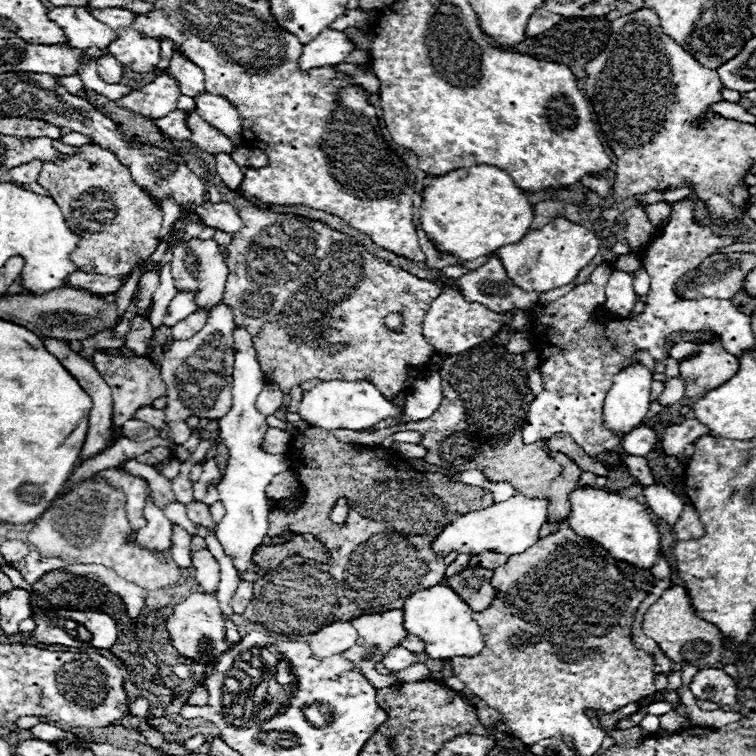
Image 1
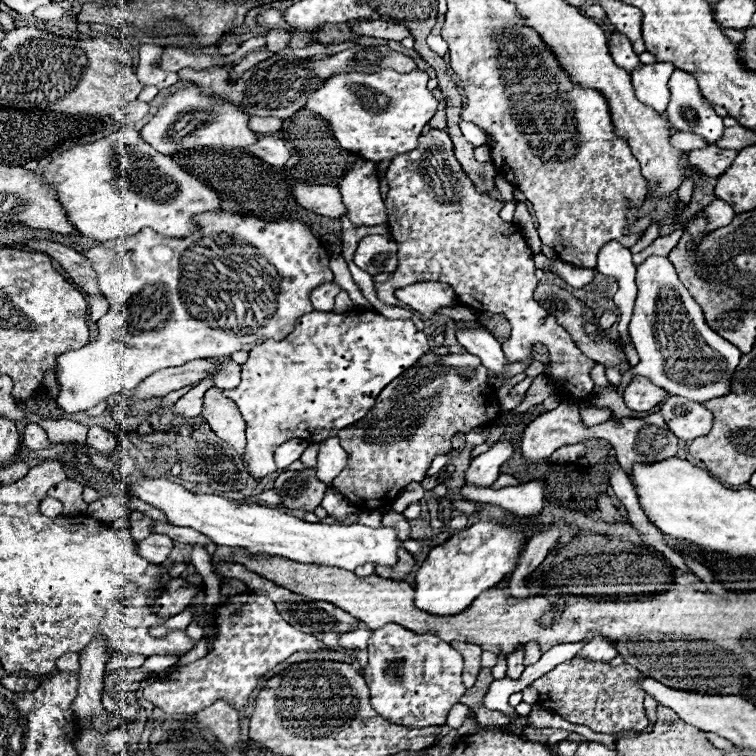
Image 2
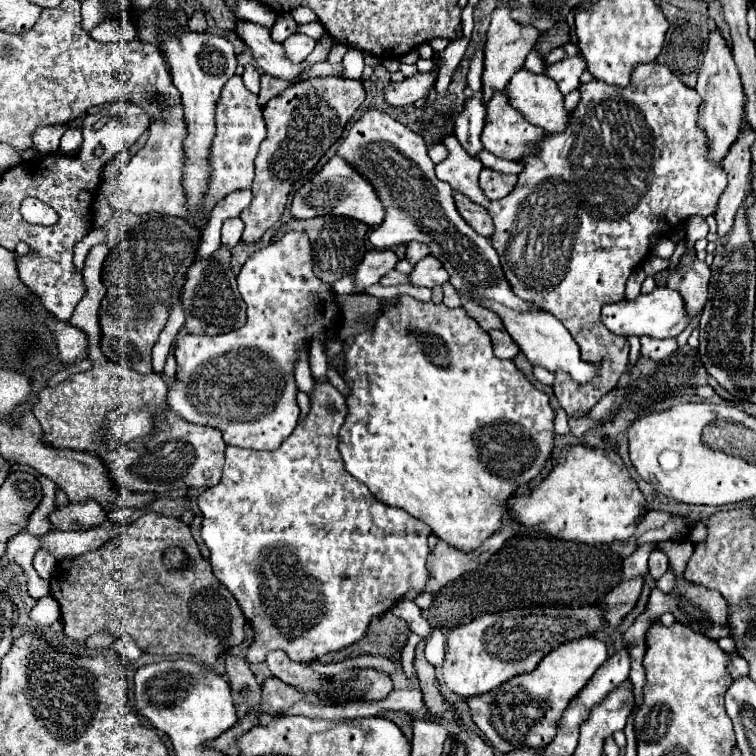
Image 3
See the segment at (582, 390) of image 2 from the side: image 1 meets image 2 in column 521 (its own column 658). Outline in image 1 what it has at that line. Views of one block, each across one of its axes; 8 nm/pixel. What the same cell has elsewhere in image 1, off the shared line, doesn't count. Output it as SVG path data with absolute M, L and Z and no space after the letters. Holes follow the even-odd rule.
M680 200L676 204L672 204L672 212L670 212L670 220L664 228L660 228L660 232L648 242L648 246L638 254L640 256L640 264L642 268L648 272L650 276L650 292L646 296L646 310L636 318L636 320L608 320L608 318L590 318L590 312L596 312L602 308L606 300L605 287L612 272L612 267L609 263L603 262L598 265L598 268L590 274L588 282L570 290L566 296L562 296L560 300L548 304L548 306L536 306L530 314L532 314L532 342L534 346L538 346L540 350L540 372L544 376L544 390L530 402L528 408L528 416L526 416L526 424L522 426L522 438L524 442L532 444L540 438L550 438L552 434L564 432L570 434L574 438L574 442L586 450L592 456L598 456L602 452L614 450L622 436L614 434L606 428L602 414L604 414L604 398L612 386L612 378L614 374L618 374L620 370L624 370L626 366L634 364L632 354L638 348L644 348L652 354L652 358L656 362L664 362L666 364L666 380L674 378L680 374L679 361L672 358L666 350L664 350L664 340L668 334L676 332L676 330L712 330L716 334L720 334L722 346L724 350L728 350L730 354L736 354L742 348L748 348L754 344L754 334L750 330L750 318L744 316L742 312L736 310L736 306L730 300L716 300L716 298L702 298L702 300L682 300L676 294L676 282L678 278L682 278L686 272L690 272L694 266L700 266L700 262L708 256L712 256L716 250L726 248L736 244L734 236L728 234L714 234L714 230L704 224L698 222L694 216L696 204L692 200Z

